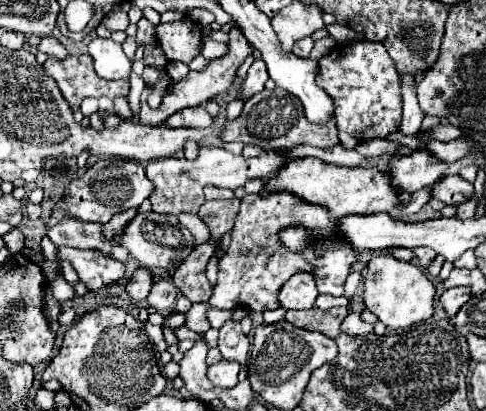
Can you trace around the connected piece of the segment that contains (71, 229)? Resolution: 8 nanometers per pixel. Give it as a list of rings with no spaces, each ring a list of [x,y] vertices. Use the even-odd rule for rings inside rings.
[[[61,220],[57,226],[49,228],[49,240],[55,246],[71,246],[71,248],[99,248],[101,252],[111,254],[111,244],[103,238],[101,226],[93,222],[79,220]]]

